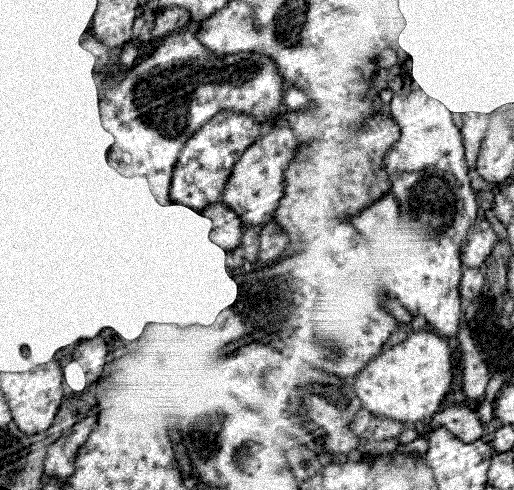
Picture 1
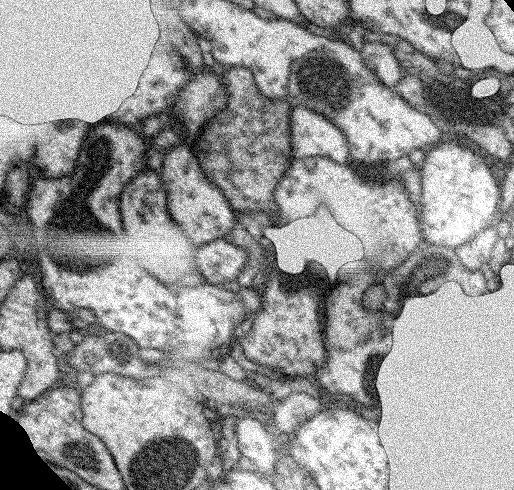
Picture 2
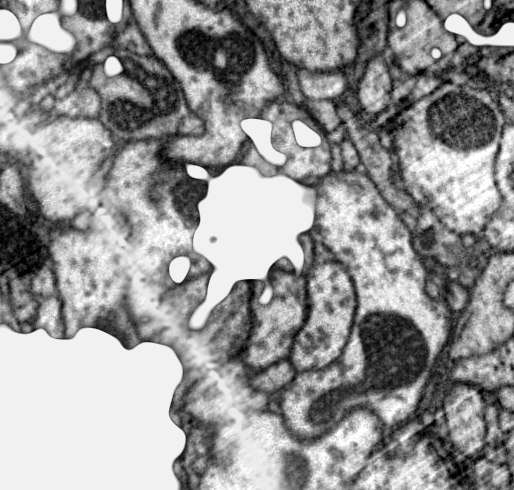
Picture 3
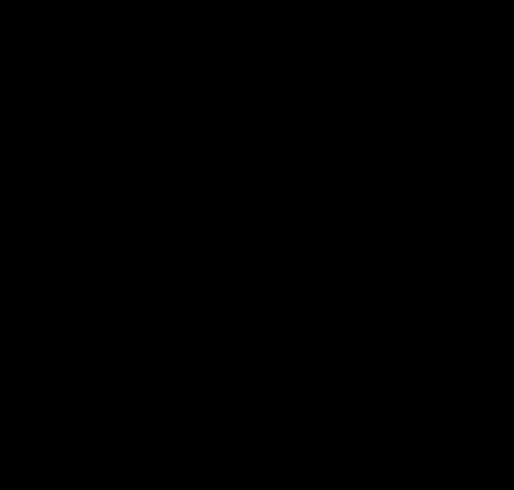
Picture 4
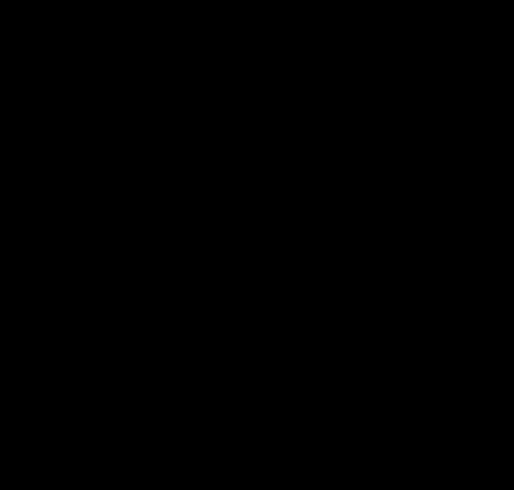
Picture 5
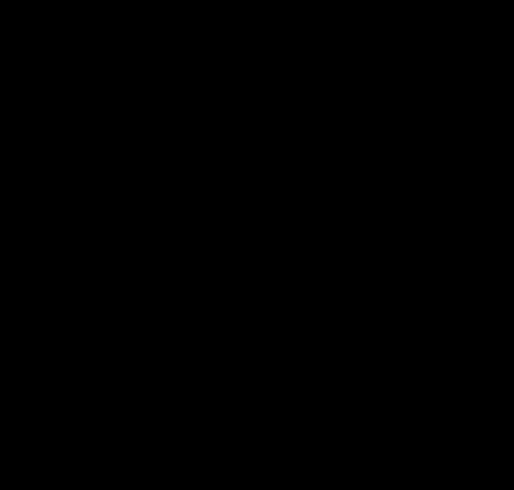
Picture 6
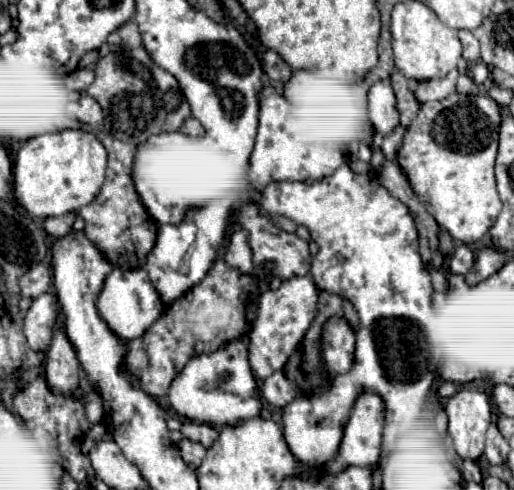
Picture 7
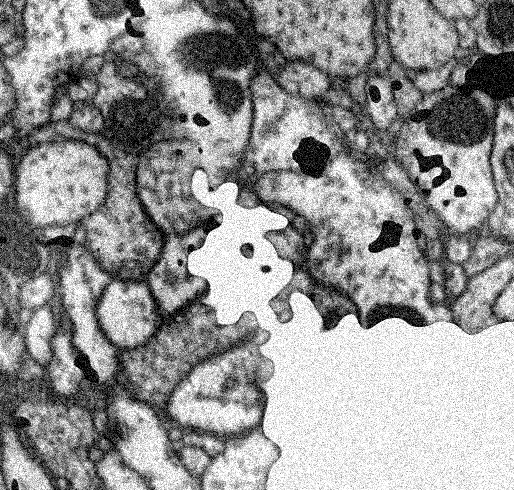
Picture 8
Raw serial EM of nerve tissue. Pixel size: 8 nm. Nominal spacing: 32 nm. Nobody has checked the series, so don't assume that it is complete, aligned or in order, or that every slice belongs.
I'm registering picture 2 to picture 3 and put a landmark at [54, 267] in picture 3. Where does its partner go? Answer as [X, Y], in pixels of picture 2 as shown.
[412, 106]

